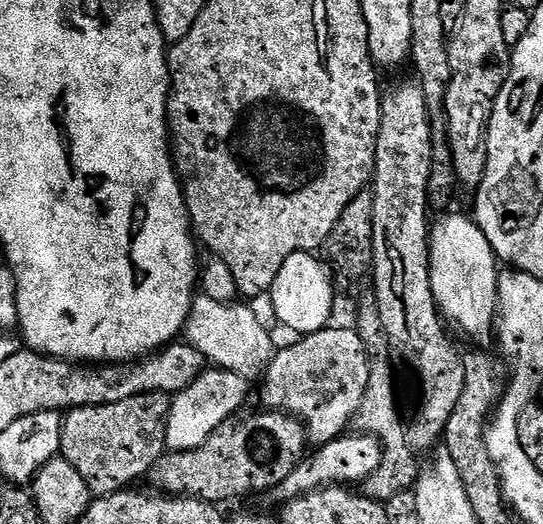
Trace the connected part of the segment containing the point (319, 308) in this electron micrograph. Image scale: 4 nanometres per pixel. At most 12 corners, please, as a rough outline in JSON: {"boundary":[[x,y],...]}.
{"boundary":[[302,251],[269,292],[282,326],[302,337],[332,322],[333,275]]}

